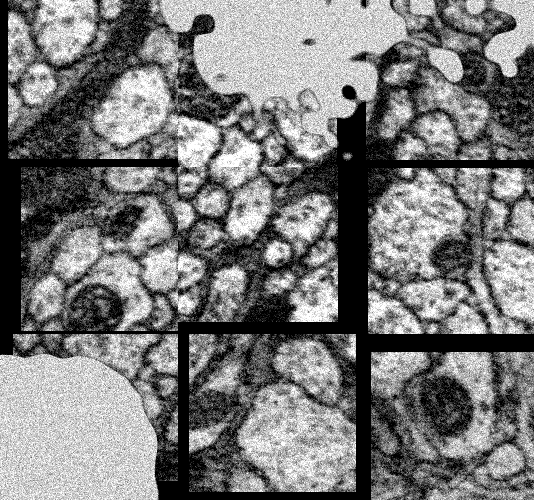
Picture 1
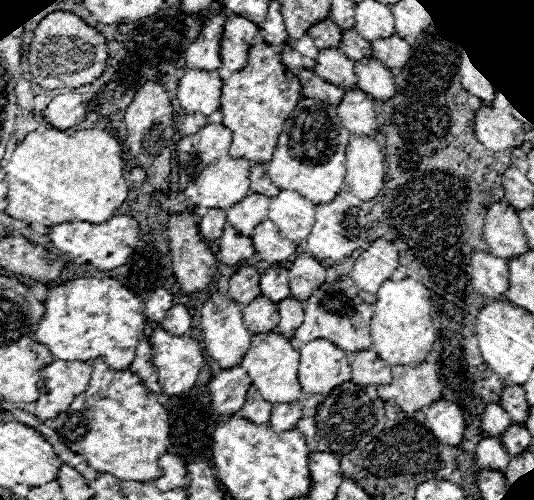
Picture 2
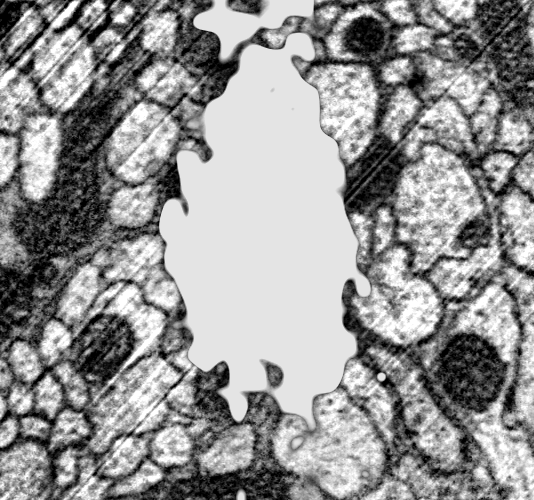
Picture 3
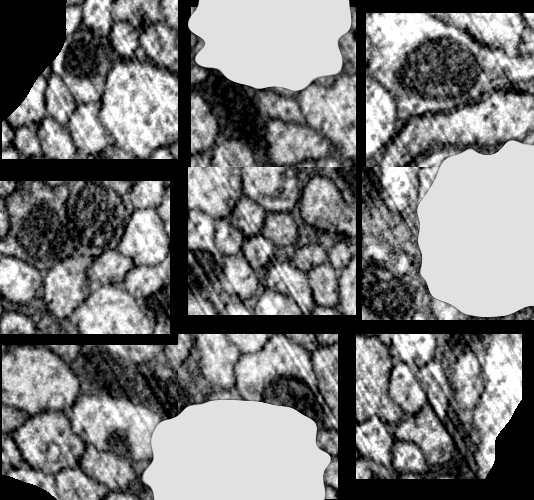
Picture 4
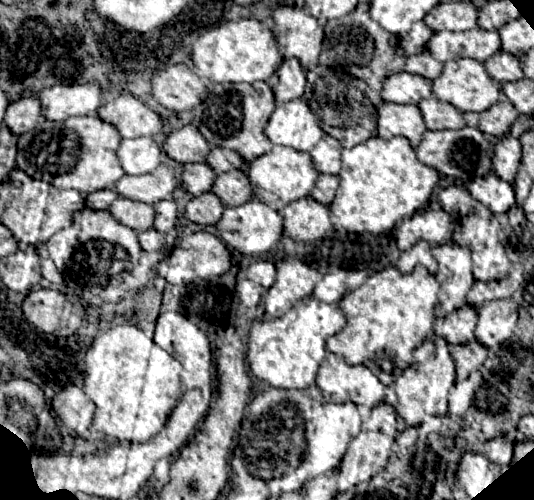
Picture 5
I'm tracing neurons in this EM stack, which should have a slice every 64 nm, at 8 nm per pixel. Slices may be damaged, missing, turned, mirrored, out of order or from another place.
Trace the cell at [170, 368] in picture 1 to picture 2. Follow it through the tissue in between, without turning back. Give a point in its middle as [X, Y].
[208, 177]

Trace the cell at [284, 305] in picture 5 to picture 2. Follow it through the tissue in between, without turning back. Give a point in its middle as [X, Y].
[177, 360]

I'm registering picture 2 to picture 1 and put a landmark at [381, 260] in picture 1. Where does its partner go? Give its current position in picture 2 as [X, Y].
[125, 377]

